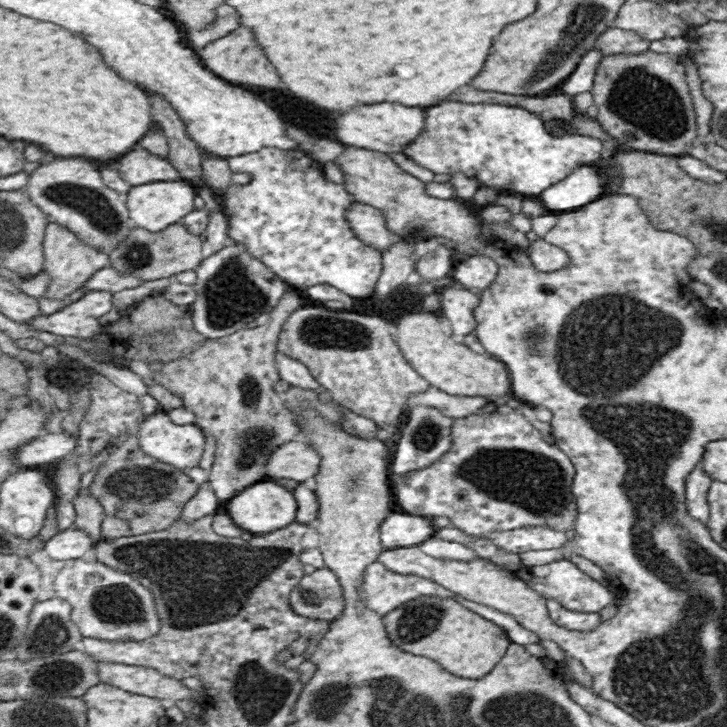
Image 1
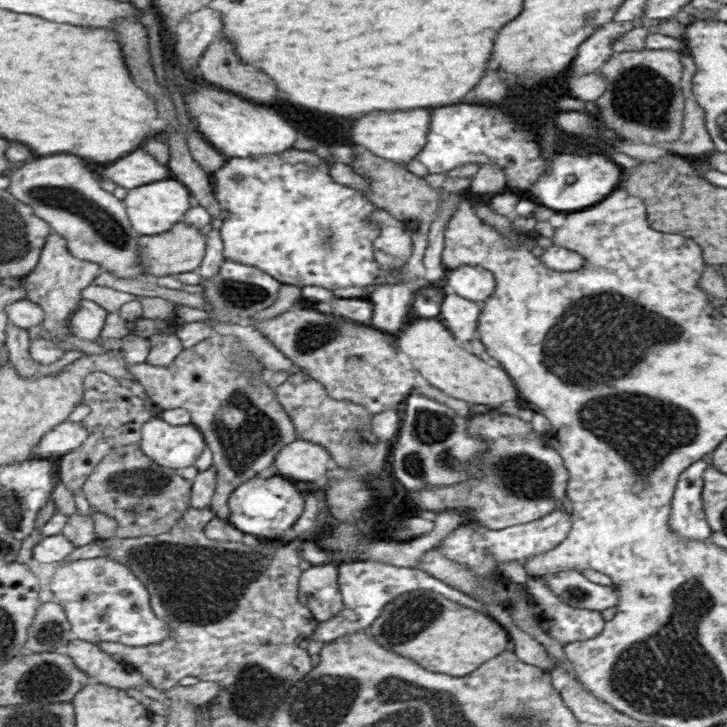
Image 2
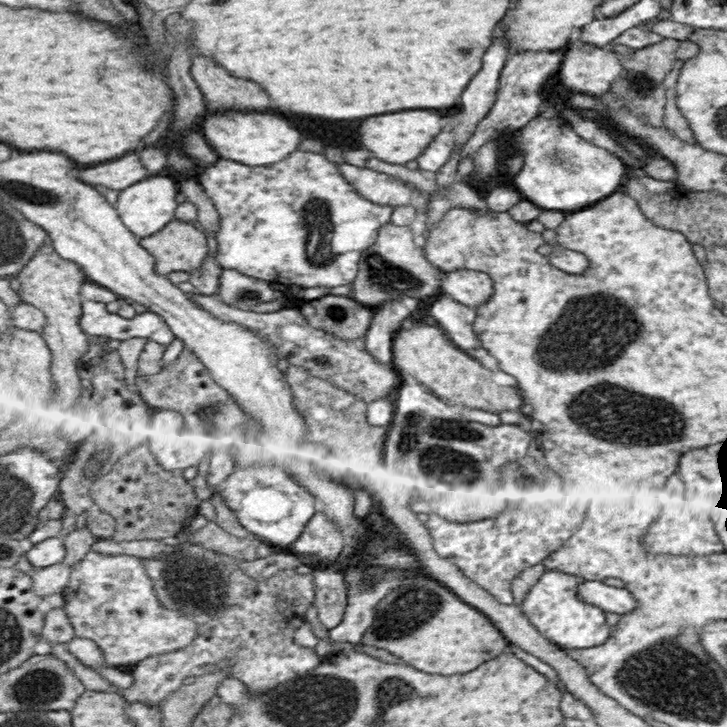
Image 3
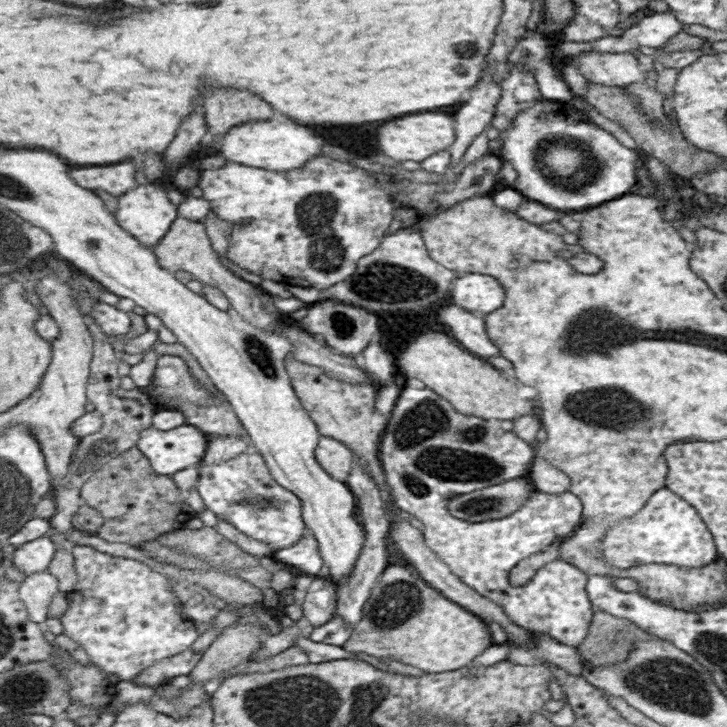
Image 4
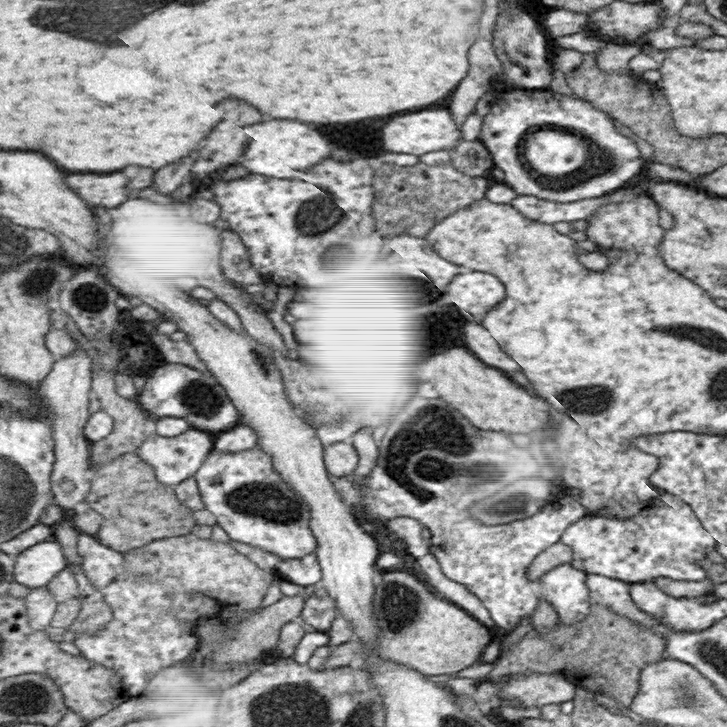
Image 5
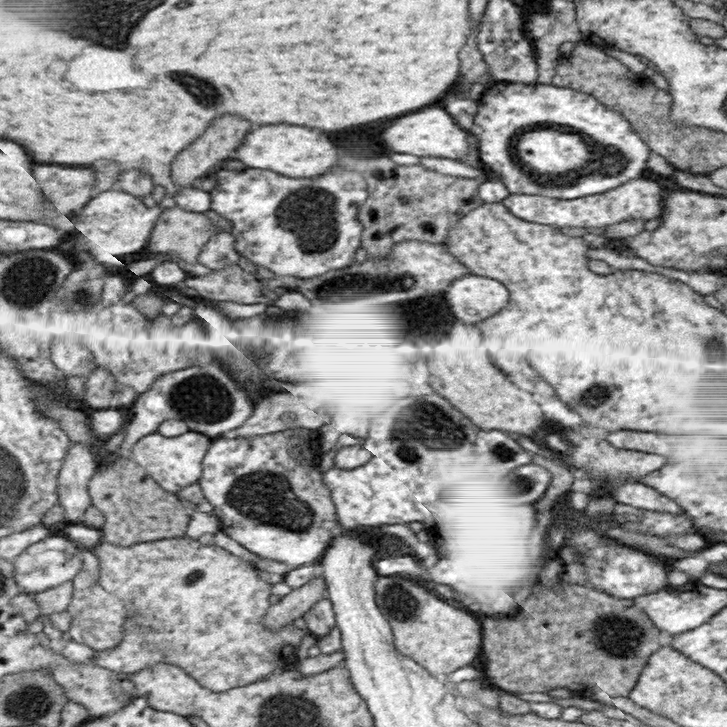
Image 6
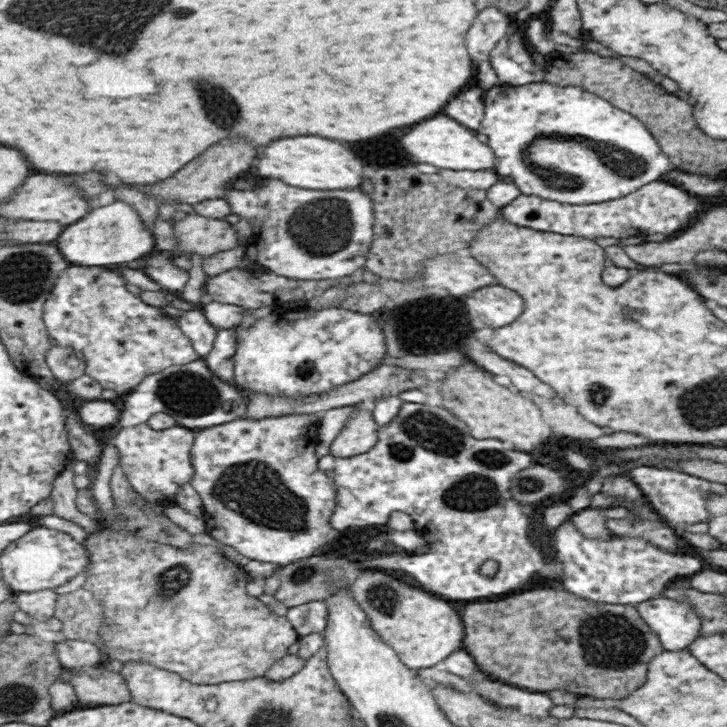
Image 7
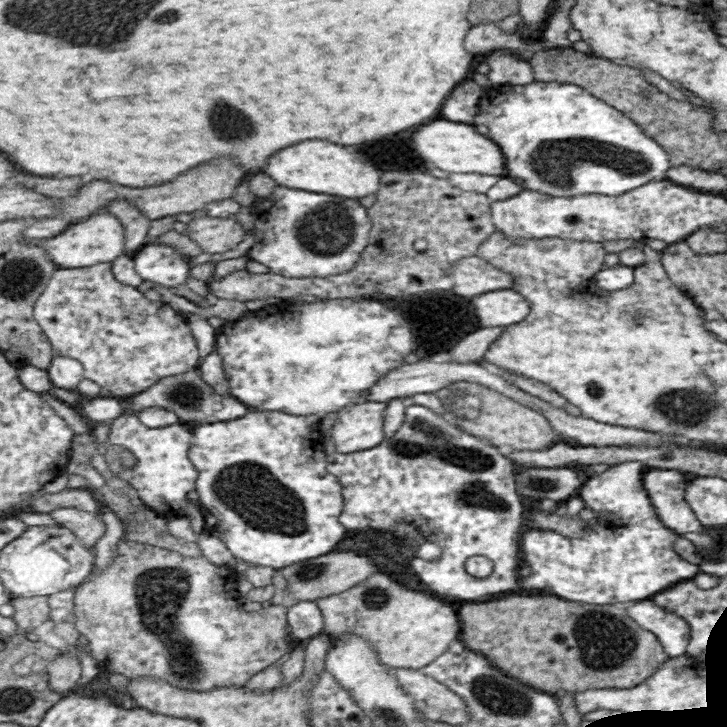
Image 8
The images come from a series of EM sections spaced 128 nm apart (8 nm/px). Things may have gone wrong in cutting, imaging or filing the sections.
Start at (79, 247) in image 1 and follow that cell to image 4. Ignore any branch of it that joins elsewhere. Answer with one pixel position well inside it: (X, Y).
(62, 400)

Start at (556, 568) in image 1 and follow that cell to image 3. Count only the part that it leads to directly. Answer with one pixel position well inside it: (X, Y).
(610, 600)

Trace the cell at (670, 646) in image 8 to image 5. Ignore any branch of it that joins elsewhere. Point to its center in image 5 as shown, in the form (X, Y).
(677, 614)

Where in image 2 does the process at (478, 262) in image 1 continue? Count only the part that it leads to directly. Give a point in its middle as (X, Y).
(472, 283)

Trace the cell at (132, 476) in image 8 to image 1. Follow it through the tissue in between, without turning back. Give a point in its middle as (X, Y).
(181, 446)

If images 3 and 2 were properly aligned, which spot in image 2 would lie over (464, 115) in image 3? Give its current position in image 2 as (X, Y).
(470, 116)

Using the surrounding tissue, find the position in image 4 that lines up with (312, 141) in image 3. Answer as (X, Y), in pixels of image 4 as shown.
(318, 142)

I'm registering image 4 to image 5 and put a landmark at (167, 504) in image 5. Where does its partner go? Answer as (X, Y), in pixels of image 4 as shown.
(161, 499)

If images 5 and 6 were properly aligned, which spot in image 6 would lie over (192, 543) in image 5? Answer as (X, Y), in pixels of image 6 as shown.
(197, 544)

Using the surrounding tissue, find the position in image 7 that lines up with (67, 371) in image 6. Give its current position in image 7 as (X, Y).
(56, 365)

